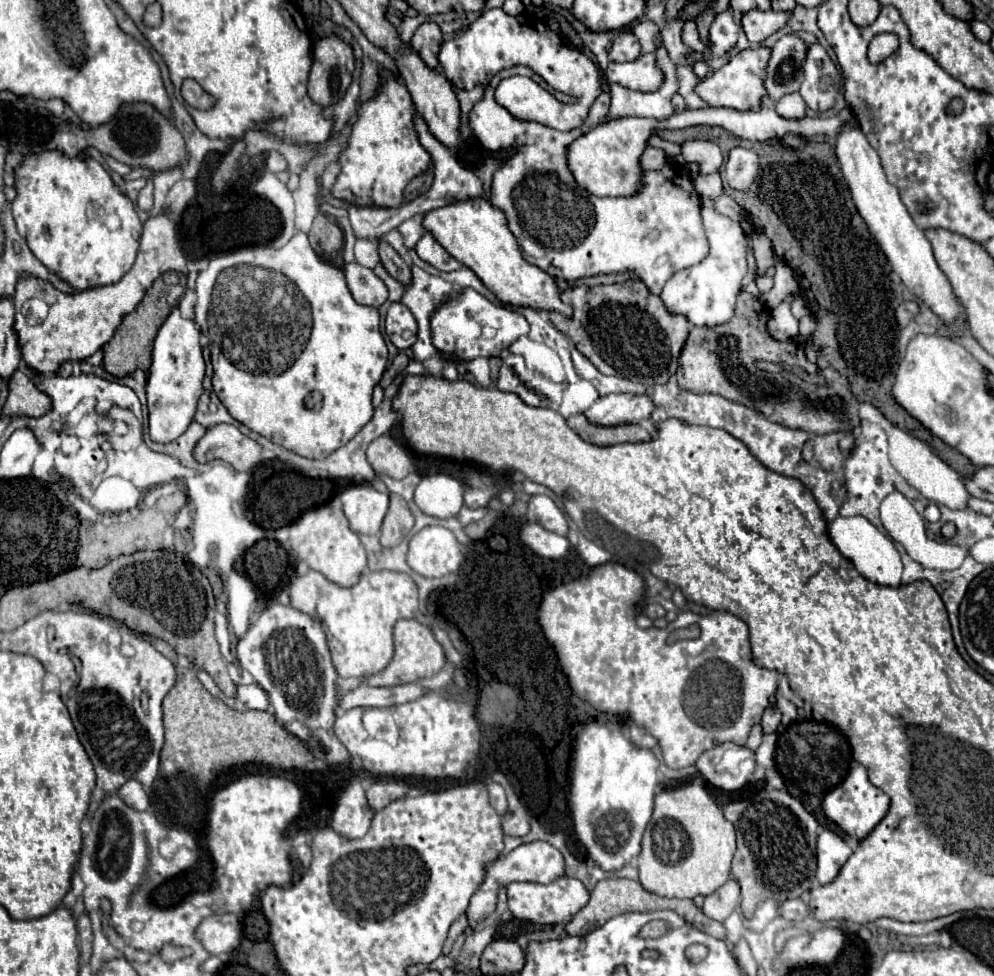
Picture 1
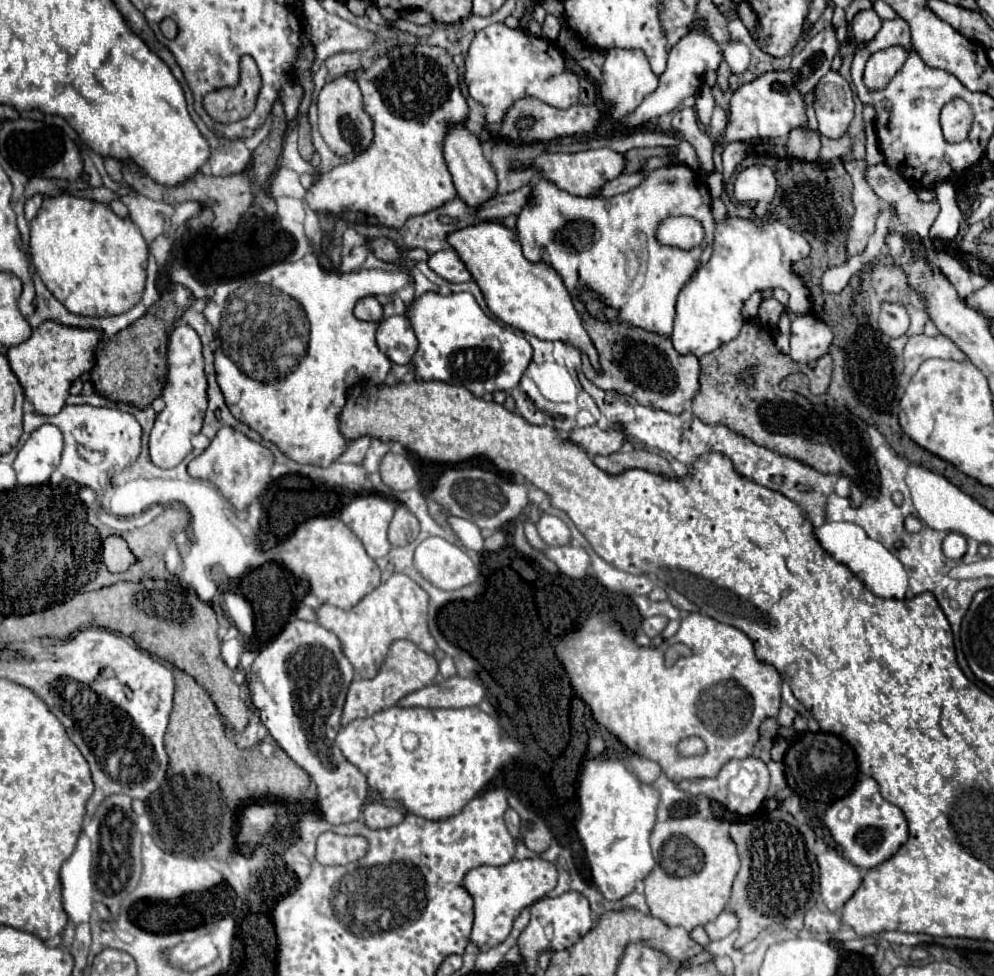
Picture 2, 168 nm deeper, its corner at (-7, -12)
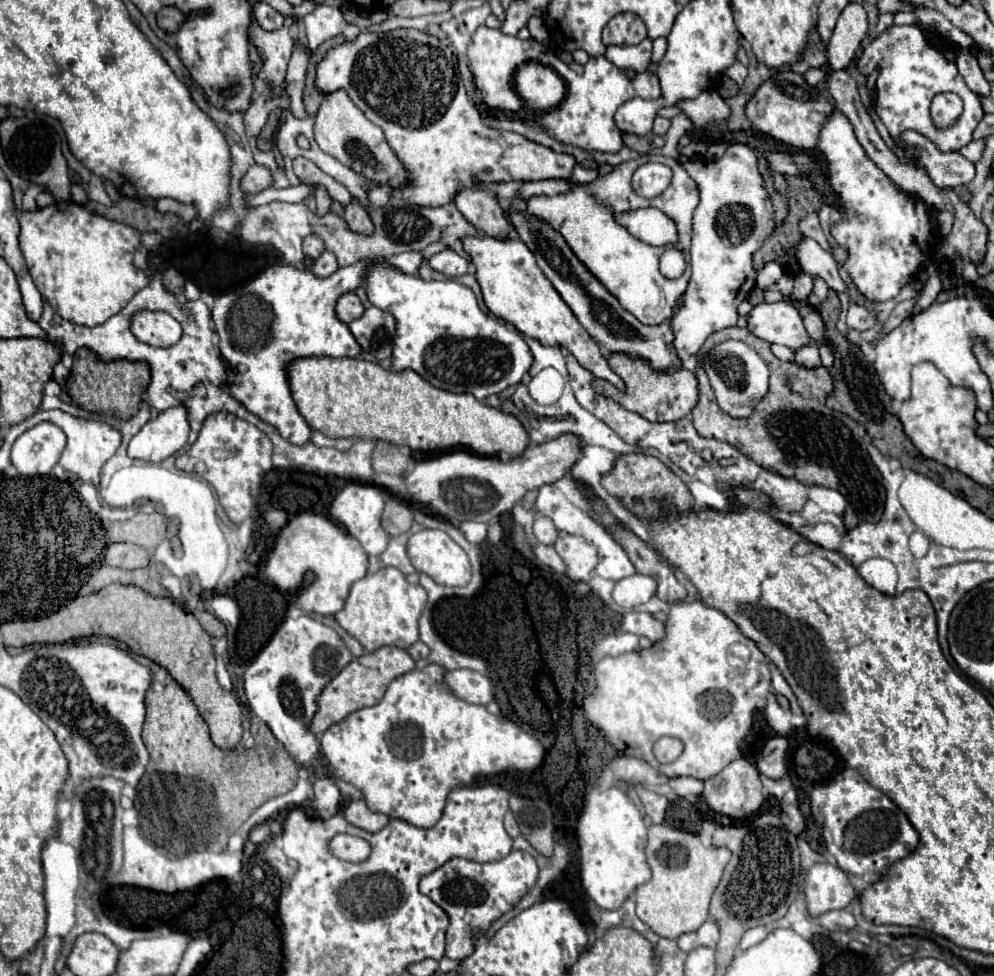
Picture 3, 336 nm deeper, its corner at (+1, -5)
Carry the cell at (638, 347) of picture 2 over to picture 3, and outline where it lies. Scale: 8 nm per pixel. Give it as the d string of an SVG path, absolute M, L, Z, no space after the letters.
M613 353L611 359L609 359L609 365L625 381L627 391L619 391L617 387L609 385L607 381L597 381L595 391L601 393L607 399L613 399L621 407L645 417L647 421L661 421L661 423L663 421L679 421L679 419L687 417L693 411L693 407L697 405L697 401L699 401L697 379L685 367L675 369L671 373L657 373L647 365L647 361L629 359L623 353Z

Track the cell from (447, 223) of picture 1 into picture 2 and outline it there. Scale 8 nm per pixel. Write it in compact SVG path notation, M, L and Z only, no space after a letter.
M481 222L447 234L447 242L473 274L489 310L499 320L541 340L563 340L583 350L589 356L593 368L599 370L595 346L581 324L581 314L573 308L571 296L561 276L545 264L527 262L517 234L511 228L495 222Z

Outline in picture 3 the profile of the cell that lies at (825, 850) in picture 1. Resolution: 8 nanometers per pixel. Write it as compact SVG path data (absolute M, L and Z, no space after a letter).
M831 863L813 865L805 883L805 903L811 917L833 909L845 909L857 897L847 873Z

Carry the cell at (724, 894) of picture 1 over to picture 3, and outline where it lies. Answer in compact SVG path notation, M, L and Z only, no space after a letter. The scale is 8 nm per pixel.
M709 919L695 933L689 933L689 935L679 937L677 939L677 945L679 945L679 949L683 953L691 953L697 947L715 947L717 945L717 939L719 939L717 925L715 925L715 921Z

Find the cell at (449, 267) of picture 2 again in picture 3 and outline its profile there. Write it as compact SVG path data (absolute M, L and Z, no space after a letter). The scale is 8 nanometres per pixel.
M451 249L433 255L433 257L429 259L429 265L431 265L435 271L447 275L449 279L451 279L451 277L465 275L465 273L467 273L467 267L469 267L467 259L463 259L461 255L457 255L457 253L451 251Z

